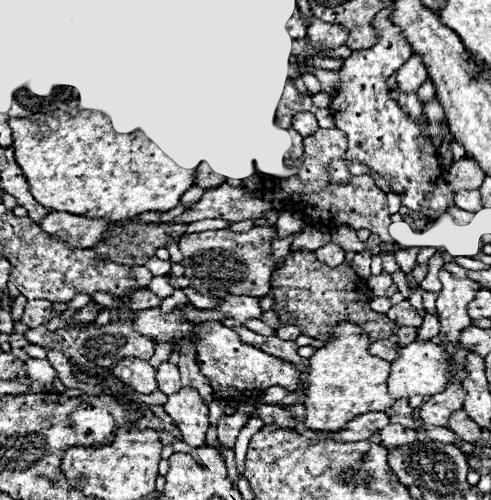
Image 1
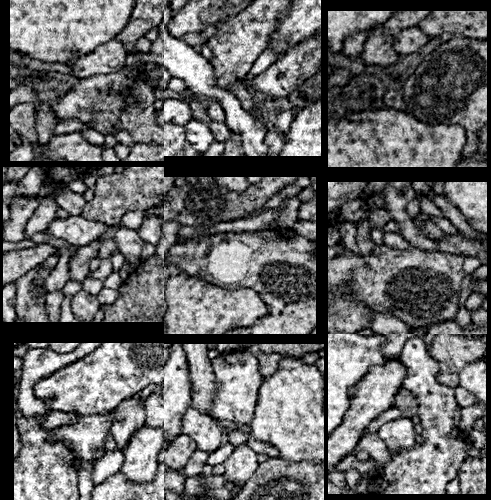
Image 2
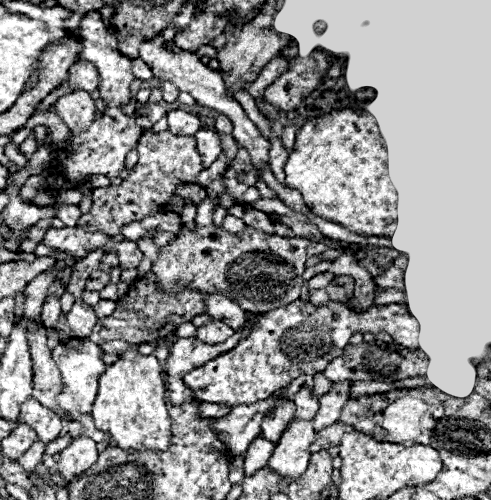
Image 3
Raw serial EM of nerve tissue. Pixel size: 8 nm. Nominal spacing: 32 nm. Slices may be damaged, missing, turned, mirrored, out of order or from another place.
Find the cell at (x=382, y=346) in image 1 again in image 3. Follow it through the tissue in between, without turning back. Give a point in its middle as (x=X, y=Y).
(x=111, y=349)

